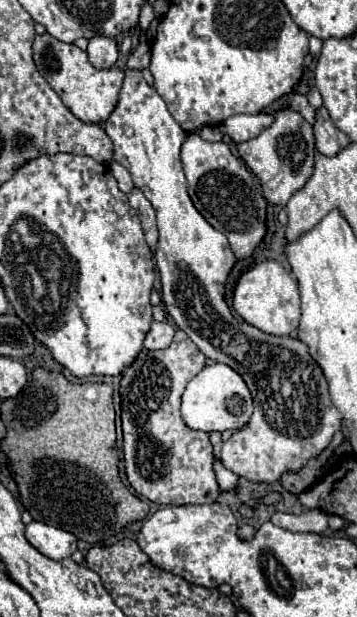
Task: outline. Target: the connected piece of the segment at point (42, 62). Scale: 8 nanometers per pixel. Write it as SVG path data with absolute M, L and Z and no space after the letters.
M38 34L34 38L32 50L38 72L48 80L48 84L54 88L54 92L62 98L62 102L70 108L70 112L76 118L80 118L82 122L100 124L112 114L118 102L118 90L122 86L124 70L118 68L98 70L90 64L86 51L80 50L74 44L60 42L50 34Z

